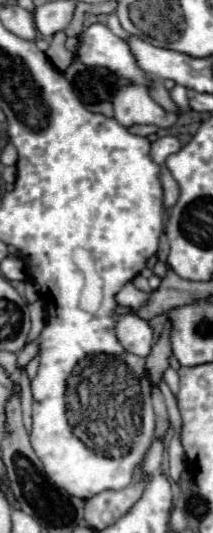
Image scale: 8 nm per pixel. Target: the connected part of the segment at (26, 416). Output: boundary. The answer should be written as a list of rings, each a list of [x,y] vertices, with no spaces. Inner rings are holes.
[[[21,371],[21,409],[23,409],[23,423],[25,423],[25,429],[31,431],[31,403],[33,403],[33,397],[31,397],[31,387],[29,387],[29,379],[27,379],[27,373]]]

